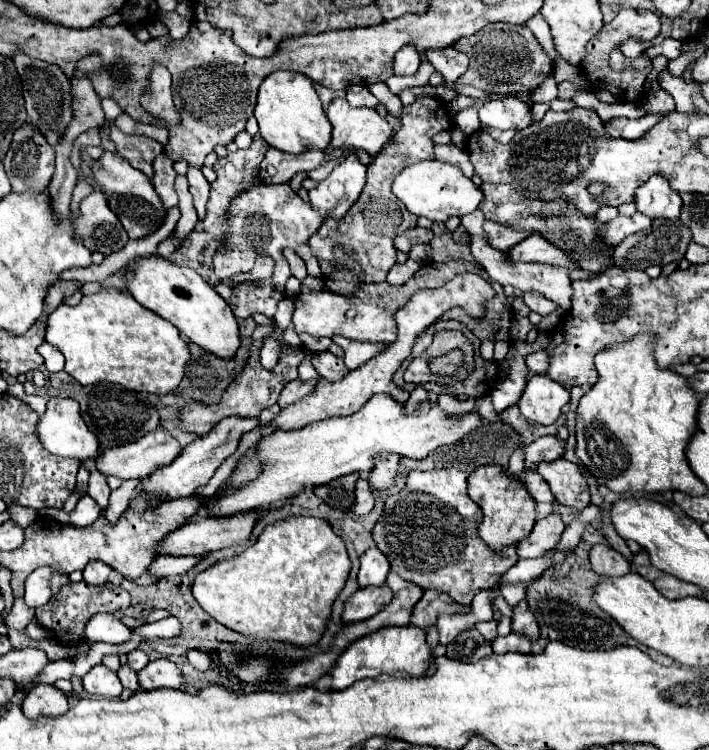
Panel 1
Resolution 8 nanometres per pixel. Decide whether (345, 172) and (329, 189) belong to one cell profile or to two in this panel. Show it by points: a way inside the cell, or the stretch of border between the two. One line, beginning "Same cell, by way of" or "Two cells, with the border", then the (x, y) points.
Same cell, by way of (331, 180)

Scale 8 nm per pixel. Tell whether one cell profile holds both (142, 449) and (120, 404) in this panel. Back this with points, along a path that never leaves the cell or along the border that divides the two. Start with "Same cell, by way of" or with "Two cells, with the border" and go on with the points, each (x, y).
Two cells, with the border (97, 457), (101, 456), (109, 448), (121, 447), (122, 445), (140, 440), (147, 432), (158, 427)

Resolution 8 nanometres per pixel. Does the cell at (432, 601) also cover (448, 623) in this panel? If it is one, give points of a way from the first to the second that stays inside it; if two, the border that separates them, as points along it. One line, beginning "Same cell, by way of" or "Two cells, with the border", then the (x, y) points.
Two cells, with the border (435, 626), (437, 618), (439, 616), (442, 616), (443, 614), (470, 612)

